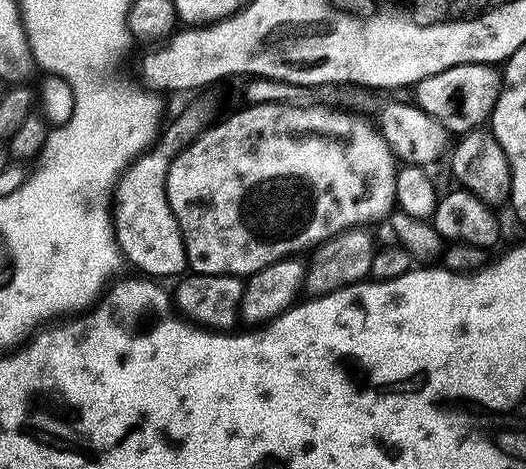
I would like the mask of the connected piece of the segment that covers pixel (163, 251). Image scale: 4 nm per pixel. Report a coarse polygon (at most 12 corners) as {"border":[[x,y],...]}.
{"border":[[226,94],[193,95],[129,164],[112,198],[125,261],[147,277],[187,269],[169,166],[219,117]]}

